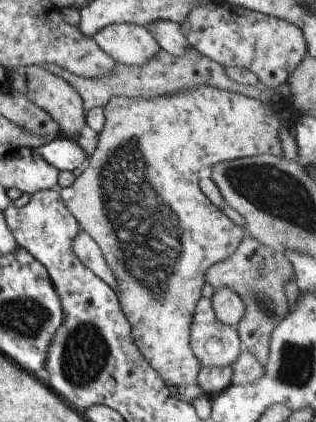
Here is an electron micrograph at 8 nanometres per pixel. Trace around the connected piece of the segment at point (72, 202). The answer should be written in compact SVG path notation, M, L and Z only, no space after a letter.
M200 85L196 89L182 89L174 95L164 95L164 97L152 97L152 99L140 99L136 94L134 96L114 96L106 102L103 107L104 113L104 127L98 133L96 139L96 148L91 155L86 159L85 164L76 172L73 182L63 189L57 188L58 195L66 207L66 211L77 221L80 230L88 234L92 241L100 249L108 269L112 271L114 281L116 281L116 297L118 305L122 309L126 321L130 325L130 333L132 335L132 343L136 349L142 353L142 357L146 359L146 363L158 373L158 377L166 383L170 393L186 403L194 401L194 397L202 394L202 389L196 383L196 376L200 371L200 363L194 357L194 351L190 349L190 322L192 315L194 315L194 308L198 299L202 297L200 287L204 282L205 271L222 259L230 257L234 253L236 246L240 243L240 239L244 233L238 225L234 225L228 217L224 216L219 209L213 207L212 203L206 199L206 196L200 191L198 182L198 171L212 167L216 163L222 161L232 161L236 158L252 157L262 154L270 154L275 158L281 157L280 141L278 141L278 129L280 126L286 124L295 125L298 116L298 109L295 108L290 102L290 98L280 97L272 102L262 103L256 99L246 97L240 94L222 91L216 87L208 87L208 85Z

